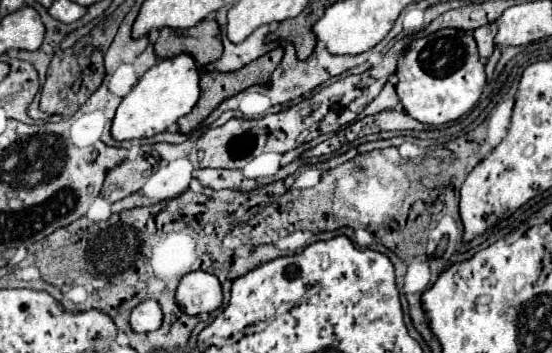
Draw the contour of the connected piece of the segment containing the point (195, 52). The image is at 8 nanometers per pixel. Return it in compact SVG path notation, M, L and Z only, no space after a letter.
M203 19L189 29L161 29L161 35L155 43L157 57L167 59L181 51L189 51L197 59L197 65L217 61L223 51L219 23L215 19Z

